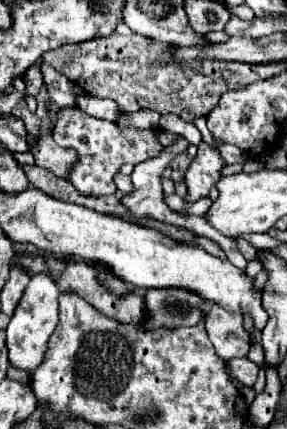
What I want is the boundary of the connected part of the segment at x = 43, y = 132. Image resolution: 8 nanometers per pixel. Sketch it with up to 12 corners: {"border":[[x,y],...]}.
{"border":[[42,118],[30,152],[40,168],[66,178],[78,162],[74,150],[52,140],[50,118]]}

